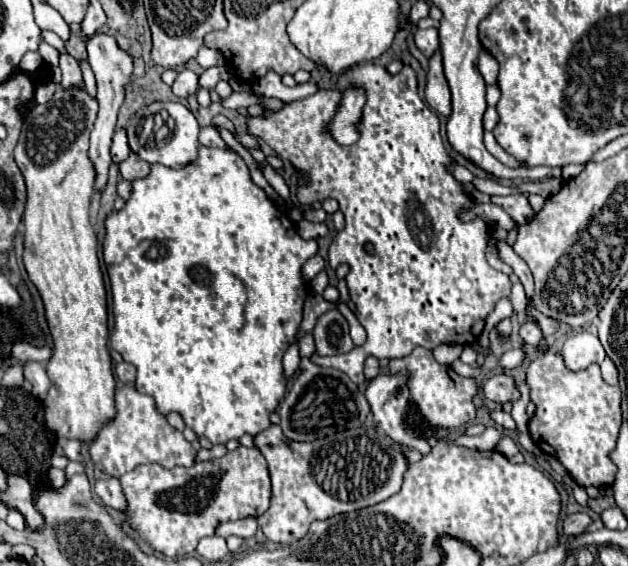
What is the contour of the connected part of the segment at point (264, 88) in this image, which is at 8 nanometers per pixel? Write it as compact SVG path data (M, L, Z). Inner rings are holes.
M269 72L265 78L257 80L255 82L255 92L261 94L261 96L267 96L267 98L279 98L283 102L293 102L293 100L299 100L299 98L305 98L309 94L315 94L319 90L317 84L309 82L309 84L299 84L295 88L287 88L283 82L281 82L281 76L275 74L275 72Z

